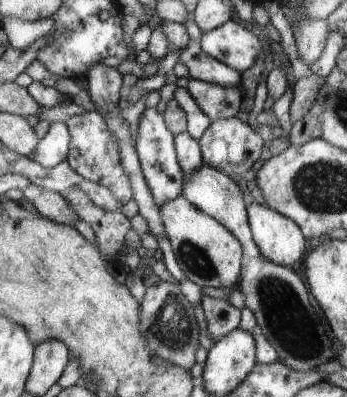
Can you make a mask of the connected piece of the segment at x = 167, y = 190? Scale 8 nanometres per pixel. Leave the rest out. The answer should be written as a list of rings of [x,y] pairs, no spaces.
[[[156,107],[146,108],[142,113],[140,124],[138,124],[138,140],[136,140],[135,148],[146,183],[150,187],[159,208],[168,200],[176,199],[181,195],[184,173],[180,169],[178,154],[175,152],[175,135],[170,131],[164,113],[158,112]]]

